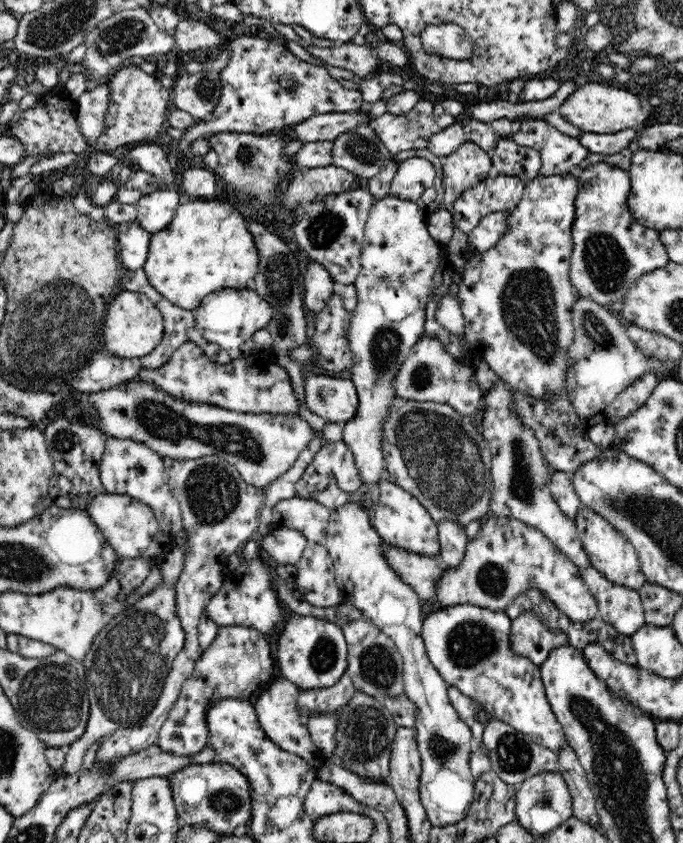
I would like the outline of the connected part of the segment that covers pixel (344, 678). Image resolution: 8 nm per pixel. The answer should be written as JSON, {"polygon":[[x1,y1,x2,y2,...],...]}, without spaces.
{"polygon":[[347,671,340,676,340,680,328,688,303,689,298,696,297,709,300,710,302,722,306,725,310,710,317,712,339,712,354,697,358,689,354,686]]}

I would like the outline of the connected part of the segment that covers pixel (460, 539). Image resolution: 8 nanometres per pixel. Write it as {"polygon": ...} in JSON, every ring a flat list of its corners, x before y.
{"polygon":[[444,521,437,526,439,532,440,555,448,567,460,567,466,556,466,531,464,526,454,521]]}

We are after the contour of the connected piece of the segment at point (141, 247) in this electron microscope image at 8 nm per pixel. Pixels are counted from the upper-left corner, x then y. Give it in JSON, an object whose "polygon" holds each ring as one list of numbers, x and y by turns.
{"polygon":[[137,220,117,228,117,246,120,262,128,271,143,268,149,251,151,234,140,227]]}

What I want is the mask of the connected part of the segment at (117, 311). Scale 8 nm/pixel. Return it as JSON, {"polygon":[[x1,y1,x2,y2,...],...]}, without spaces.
{"polygon":[[122,290,108,306,102,328,106,352,120,358,140,358,152,352,164,334,162,313,158,307,141,292]]}

